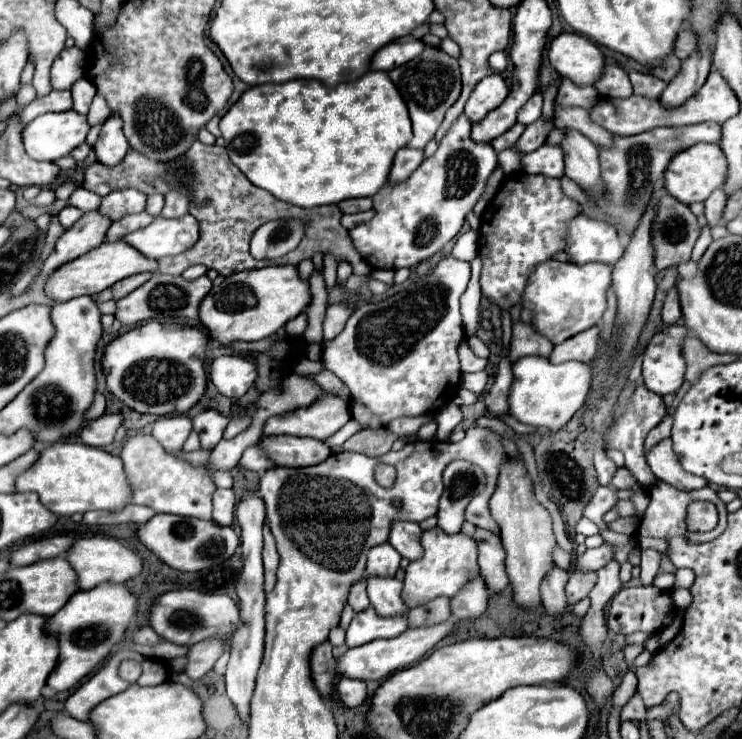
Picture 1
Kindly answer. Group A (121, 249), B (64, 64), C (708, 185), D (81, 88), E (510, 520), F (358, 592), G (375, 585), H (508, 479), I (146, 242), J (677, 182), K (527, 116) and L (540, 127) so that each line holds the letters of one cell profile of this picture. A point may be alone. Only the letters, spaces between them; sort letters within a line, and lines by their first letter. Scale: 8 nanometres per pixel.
A
B
C J
D
E H
F
G
I
K
L

